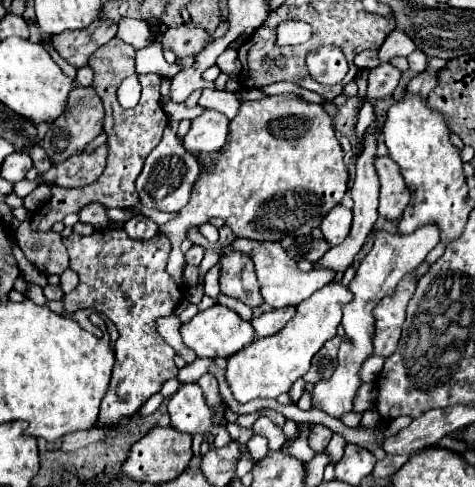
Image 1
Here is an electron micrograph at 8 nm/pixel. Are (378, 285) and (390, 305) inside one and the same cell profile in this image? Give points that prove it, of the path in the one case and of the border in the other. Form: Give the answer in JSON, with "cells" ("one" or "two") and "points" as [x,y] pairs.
{"cells":"two","points":[[373,355],[373,310],[385,296],[394,294],[399,282],[408,273],[413,272]]}

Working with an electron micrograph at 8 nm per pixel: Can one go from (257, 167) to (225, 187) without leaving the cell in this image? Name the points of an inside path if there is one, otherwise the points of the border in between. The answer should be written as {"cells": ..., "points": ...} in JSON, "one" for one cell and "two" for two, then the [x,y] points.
{"cells":"one","points":[[243,178]]}

